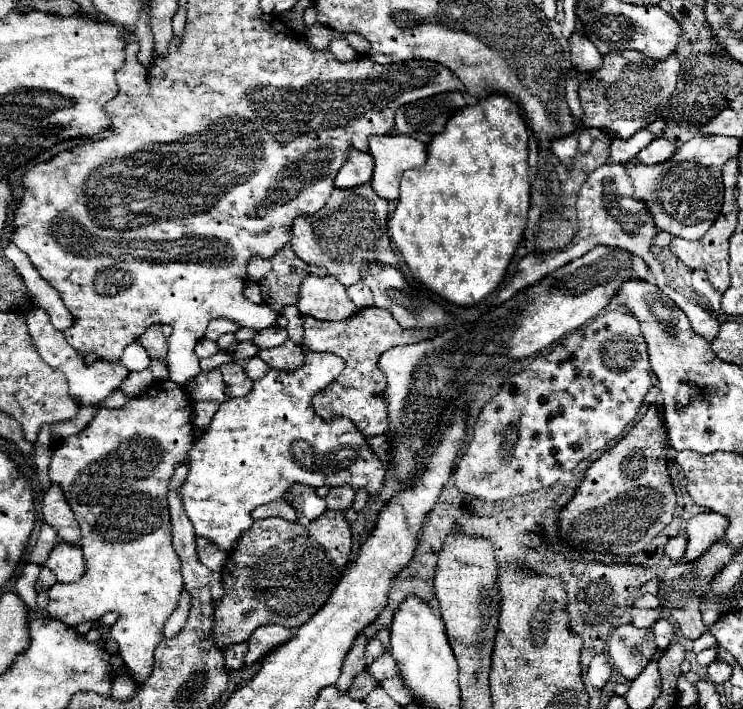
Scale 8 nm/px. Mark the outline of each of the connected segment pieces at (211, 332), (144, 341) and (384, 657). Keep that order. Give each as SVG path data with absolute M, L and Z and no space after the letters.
M217 318L209 324L207 332L205 332L205 338L209 340L217 340L221 334L227 334L227 332L235 332L235 324L225 320L225 318Z
M159 324L149 326L145 330L145 334L139 338L139 342L147 350L149 356L155 356L155 358L161 356L161 358L165 358L165 354L167 354L167 340L165 340Z
M385 652L385 654L381 654L373 664L367 666L367 672L369 672L375 680L385 680L385 678L397 676L397 674L395 674L395 660L391 658L389 652Z

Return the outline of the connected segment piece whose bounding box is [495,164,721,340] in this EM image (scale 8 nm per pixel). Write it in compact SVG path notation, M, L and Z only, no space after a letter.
M603 164L599 166L595 172L589 174L587 182L583 184L581 192L579 192L579 200L577 200L577 218L579 218L579 230L575 234L575 238L571 240L571 244L567 244L563 250L549 250L549 252L539 252L539 254L527 254L517 270L507 278L507 282L501 286L499 290L499 296L495 298L497 304L509 300L513 294L517 294L521 288L525 286L531 286L535 282L539 282L541 278L545 278L547 274L555 272L557 268L565 266L567 262L575 260L575 258L581 258L585 256L589 250L593 250L595 246L611 246L611 248L621 248L621 250L627 250L631 254L637 254L641 256L647 266L653 270L655 274L655 282L657 286L687 314L693 330L703 336L705 340L713 340L719 332L719 322L707 312L703 310L699 304L693 304L689 300L685 300L681 294L677 294L675 290L671 290L667 286L667 278L663 274L663 268L661 264L655 260L655 256L651 254L651 240L653 236L659 232L655 228L655 224L651 222L651 216L647 214L647 208L643 206L643 202L635 200L633 198L633 186L631 186L631 180L625 172L625 166L623 164Z

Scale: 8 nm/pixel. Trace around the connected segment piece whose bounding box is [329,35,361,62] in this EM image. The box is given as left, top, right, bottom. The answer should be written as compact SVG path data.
M335 35L329 44L329 50L339 62L351 62L351 60L357 60L361 54L357 54L341 35Z

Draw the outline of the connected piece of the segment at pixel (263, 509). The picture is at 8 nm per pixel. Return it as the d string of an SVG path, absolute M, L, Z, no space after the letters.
M281 498L279 500L273 500L269 504L263 504L263 506L259 506L259 508L253 510L253 518L255 520L269 518L269 516L281 516L281 518L287 518L287 520L297 520L295 510L287 502L283 502Z

